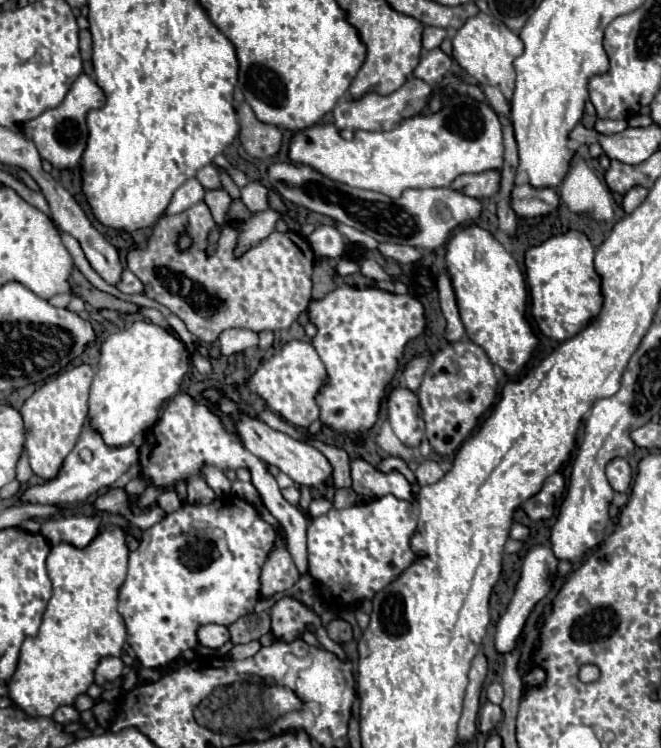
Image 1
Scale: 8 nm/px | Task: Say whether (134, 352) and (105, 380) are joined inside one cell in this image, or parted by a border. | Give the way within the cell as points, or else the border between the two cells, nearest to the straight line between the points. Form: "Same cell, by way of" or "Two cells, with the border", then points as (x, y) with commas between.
Same cell, by way of (117, 377)

